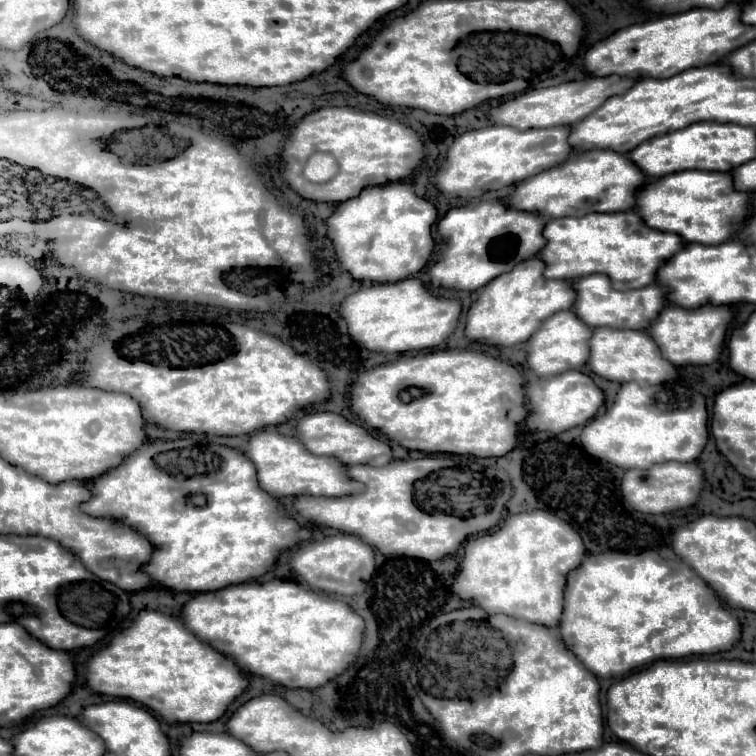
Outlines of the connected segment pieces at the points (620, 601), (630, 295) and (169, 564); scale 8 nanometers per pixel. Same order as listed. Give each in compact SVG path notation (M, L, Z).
M643 551L637 555L631 553L587 553L581 561L581 565L573 571L567 573L567 583L565 583L565 605L563 605L563 617L559 621L559 635L563 645L597 677L621 677L629 673L635 667L641 667L645 663L651 663L655 659L679 659L687 655L703 655L703 653L717 653L717 651L727 651L731 649L737 639L739 639L739 621L725 609L721 599L705 585L701 577L697 577L687 563L681 559L663 559L655 551Z
M587 275L571 281L577 293L573 311L587 327L613 327L613 329L645 329L665 307L665 293L659 285L647 285L643 289L617 291L611 287L607 275Z
M149 441L149 445L143 443L137 451L127 455L115 469L109 469L103 475L89 481L91 499L81 503L83 513L91 517L117 519L121 525L127 525L137 533L143 533L153 543L153 553L149 561L141 565L141 569L157 585L173 591L203 593L257 579L275 565L275 559L281 551L293 547L299 539L311 537L311 531L307 527L299 527L277 507L277 501L269 493L259 489L255 481L255 467L251 465L251 461L247 461L247 457L243 457L241 451L217 445L217 449L209 449L217 453L217 457L195 453L195 459L207 457L203 465L193 463L195 469L205 467L207 473L183 477L177 473L167 473L159 469L155 463L155 457L167 449L175 449L173 445L175 441Z

